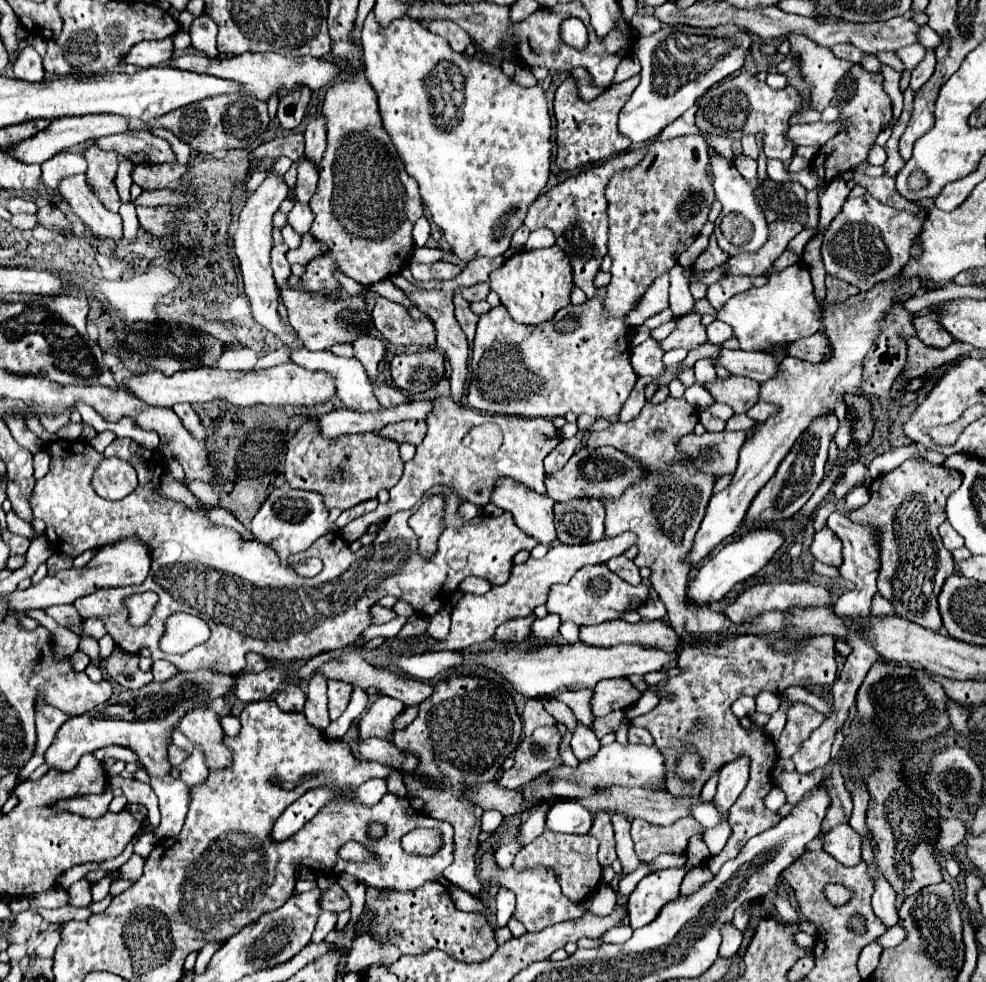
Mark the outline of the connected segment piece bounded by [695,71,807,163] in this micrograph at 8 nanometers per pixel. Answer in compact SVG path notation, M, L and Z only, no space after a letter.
M741 71L739 75L731 75L729 79L723 79L721 83L715 83L699 101L697 101L697 113L695 113L695 125L709 133L709 135L727 135L731 139L741 139L743 135L763 135L763 151L769 159L781 159L783 163L789 163L795 151L795 145L789 141L787 131L789 131L789 119L805 107L803 95L787 85L785 89L771 89L765 81L759 81L753 73Z

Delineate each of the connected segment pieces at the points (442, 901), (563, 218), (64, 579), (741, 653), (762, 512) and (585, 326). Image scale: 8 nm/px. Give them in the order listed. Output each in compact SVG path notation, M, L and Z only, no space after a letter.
M427 881L423 887L409 893L387 891L387 897L379 895L381 889L367 887L367 909L371 913L367 933L375 943L395 945L405 955L425 953L437 947L461 963L479 963L497 951L495 929L487 919L477 913L459 911L451 901L449 889L439 881Z
M683 119L673 121L665 131L661 131L661 135L657 135L657 139L649 141L645 147L641 149L629 149L617 157L607 159L605 163L593 165L585 171L581 171L579 175L571 175L565 181L561 181L559 185L555 185L551 191L547 191L545 195L539 195L527 209L527 217L525 217L525 225L530 231L547 227L555 233L557 239L557 247L561 247L569 259L571 259L571 267L573 267L573 281L577 287L581 287L585 291L587 297L595 295L595 285L593 285L593 277L597 275L603 257L607 255L607 197L605 197L605 187L611 181L611 177L615 173L621 173L625 169L633 169L635 165L641 163L641 159L645 157L647 149L653 143L659 141L667 141L679 135L689 135L689 133L701 133L695 125L685 123Z
M129 537L129 539L119 539L113 545L101 547L95 557L89 561L89 565L81 569L67 569L59 571L57 575L47 575L41 583L31 585L25 591L15 591L13 595L7 597L9 607L17 611L29 611L29 609L43 609L51 605L63 605L63 603L73 603L79 597L91 595L93 591L101 587L125 587L125 585L141 585L151 569L151 545L139 537Z
M667 397L663 403L653 405L651 401L645 403L645 407L641 409L639 417L635 417L629 423L615 423L613 427L605 429L605 431L593 431L589 433L587 439L587 447L601 447L601 445L613 445L629 455L635 455L637 461L643 463L643 467L649 469L649 475L641 481L635 483L631 487L631 491L625 491L625 495L621 495L621 499L617 501L603 501L605 503L605 511L607 511L607 519L605 519L605 535L607 537L617 537L625 531L633 531L639 539L637 539L637 547L639 547L639 555L635 557L635 565L637 567L649 567L651 569L651 583L653 589L659 593L659 599L665 603L667 607L667 615L669 615L669 623L673 627L673 631L683 639L683 647L681 647L681 659L679 659L679 669L683 669L677 677L671 677L667 683L659 683L653 685L651 691L659 697L659 703L653 711L635 717L631 721L631 725L637 727L645 727L653 739L657 747L669 747L669 743L697 743L697 749L701 751L701 755L705 755L705 781L713 775L713 771L721 769L725 763L729 763L729 759L735 759L737 755L749 755L751 757L751 777L749 783L745 787L745 791L739 795L739 805L731 807L731 837L729 843L725 845L725 861L735 857L741 847L745 847L745 843L757 835L763 833L765 829L777 825L781 821L781 815L777 811L771 811L765 807L765 797L769 795L769 791L773 789L771 785L771 769L777 761L777 749L775 743L771 743L769 737L765 737L763 731L745 731L739 723L739 719L731 713L731 703L737 700L741 695L747 695L755 698L761 691L769 691L769 693L781 693L785 687L791 685L831 685L835 681L835 673L837 673L837 665L835 665L835 637L833 635L819 635L811 639L811 645L805 647L801 653L797 653L797 657L785 657L785 655L777 655L775 651L769 649L767 645L767 637L765 635L725 635L725 639L721 637L721 631L725 631L725 627L729 627L729 623L725 621L725 617L711 609L711 607L699 607L697 611L693 611L691 607L685 607L685 583L689 577L689 563L687 557L693 549L695 543L695 533L703 521L707 503L711 499L711 491L713 491L713 479L709 479L709 475L697 475L697 471L689 471L689 467L681 467L681 455L677 455L677 439L681 439L683 435L693 433L693 427L697 425L699 415L697 415L697 407L689 405L685 397Z
M827 415L821 417L821 421L815 421L805 435L795 443L791 453L781 461L775 477L767 481L767 485L757 493L757 497L751 501L751 507L745 515L745 523L773 523L781 519L791 519L815 493L817 485L823 481L823 469L825 469L825 457L829 443L837 431L837 417Z
M599 287L593 299L587 299L583 305L567 305L559 309L553 319L539 325L523 325L509 319L509 313L501 305L481 315L473 341L467 405L483 413L519 417L563 417L569 411L575 415L587 413L593 417L617 415L637 381L629 359L631 335L635 329L625 323L627 315L605 319L605 299L607 287Z

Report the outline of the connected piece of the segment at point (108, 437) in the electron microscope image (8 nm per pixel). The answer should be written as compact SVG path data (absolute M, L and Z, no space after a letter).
M103 431L103 433L97 433L89 443L91 443L91 447L93 447L95 451L105 451L105 447L107 447L109 443L113 443L113 439L115 439L115 433Z

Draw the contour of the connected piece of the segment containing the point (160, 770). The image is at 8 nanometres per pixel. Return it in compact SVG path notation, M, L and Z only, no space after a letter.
M195 671L179 673L177 677L169 679L169 683L149 683L137 691L123 689L119 693L113 693L109 701L93 707L79 717L71 717L61 725L53 739L53 745L45 751L45 763L49 769L69 773L85 753L93 753L99 747L107 745L125 745L139 755L149 775L169 775L171 763L167 761L167 747L171 743L173 725L177 725L189 707L203 707L209 705L211 699L227 695L233 681L235 677L217 675L217 671Z

